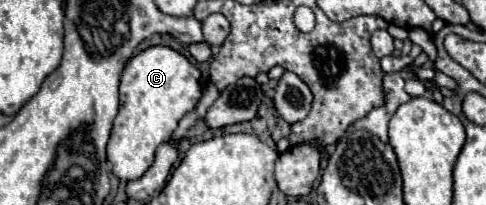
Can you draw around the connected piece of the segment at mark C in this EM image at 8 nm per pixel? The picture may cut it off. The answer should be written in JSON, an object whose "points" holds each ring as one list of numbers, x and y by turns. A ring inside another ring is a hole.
{"points":[[163,45,141,51,125,65,119,87,121,105,107,143,107,161,113,165,113,175,117,179,135,181,153,165,155,149,169,141,179,119,199,103,199,77,201,73,189,59]]}

